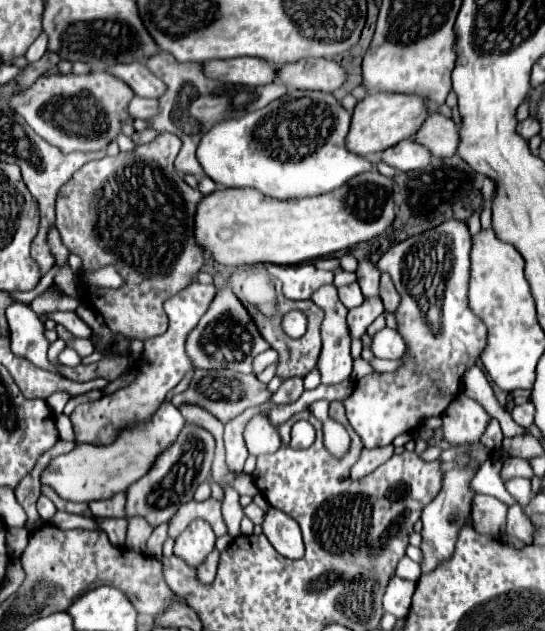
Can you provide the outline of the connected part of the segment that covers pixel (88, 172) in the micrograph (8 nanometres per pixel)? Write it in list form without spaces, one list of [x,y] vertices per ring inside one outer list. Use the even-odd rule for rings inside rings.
[[[160,134],[156,136],[152,142],[144,144],[144,146],[138,146],[134,152],[126,154],[126,152],[120,152],[118,156],[104,156],[100,160],[92,160],[88,164],[84,164],[80,170],[74,172],[74,176],[58,190],[58,198],[56,198],[56,228],[60,232],[60,238],[64,242],[64,246],[70,250],[70,254],[78,254],[82,258],[82,282],[86,284],[86,276],[104,268],[104,266],[114,266],[118,270],[118,274],[124,278],[124,286],[122,288],[86,288],[86,302],[90,304],[90,308],[100,314],[104,318],[104,324],[114,332],[114,334],[120,334],[124,338],[136,338],[136,340],[146,340],[146,338],[152,338],[152,336],[160,336],[166,332],[168,328],[168,320],[166,320],[166,312],[162,308],[162,304],[178,294],[180,290],[184,290],[186,286],[190,286],[194,282],[194,276],[198,274],[198,270],[202,268],[204,264],[204,252],[202,248],[196,246],[196,240],[194,240],[194,212],[196,212],[196,204],[198,200],[202,198],[202,194],[194,188],[190,188],[184,180],[182,180],[182,174],[178,174],[174,170],[174,158],[178,156],[180,152],[180,146],[182,142],[178,140],[178,136],[174,134]]]

